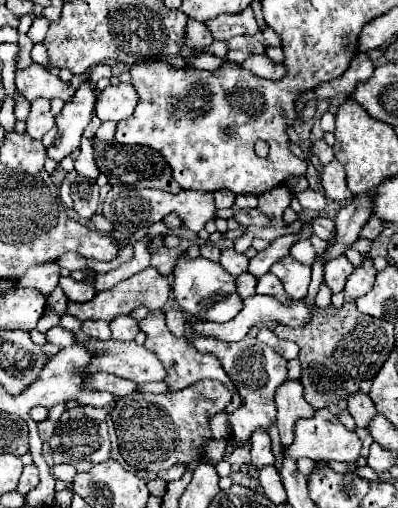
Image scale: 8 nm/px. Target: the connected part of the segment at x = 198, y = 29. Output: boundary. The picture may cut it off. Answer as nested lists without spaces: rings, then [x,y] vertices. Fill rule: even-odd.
[[[189,18],[179,56],[185,60],[185,64],[189,64],[189,62],[193,62],[193,58],[197,58],[211,42],[213,42],[213,36],[211,36],[209,30],[205,28],[205,24]]]

